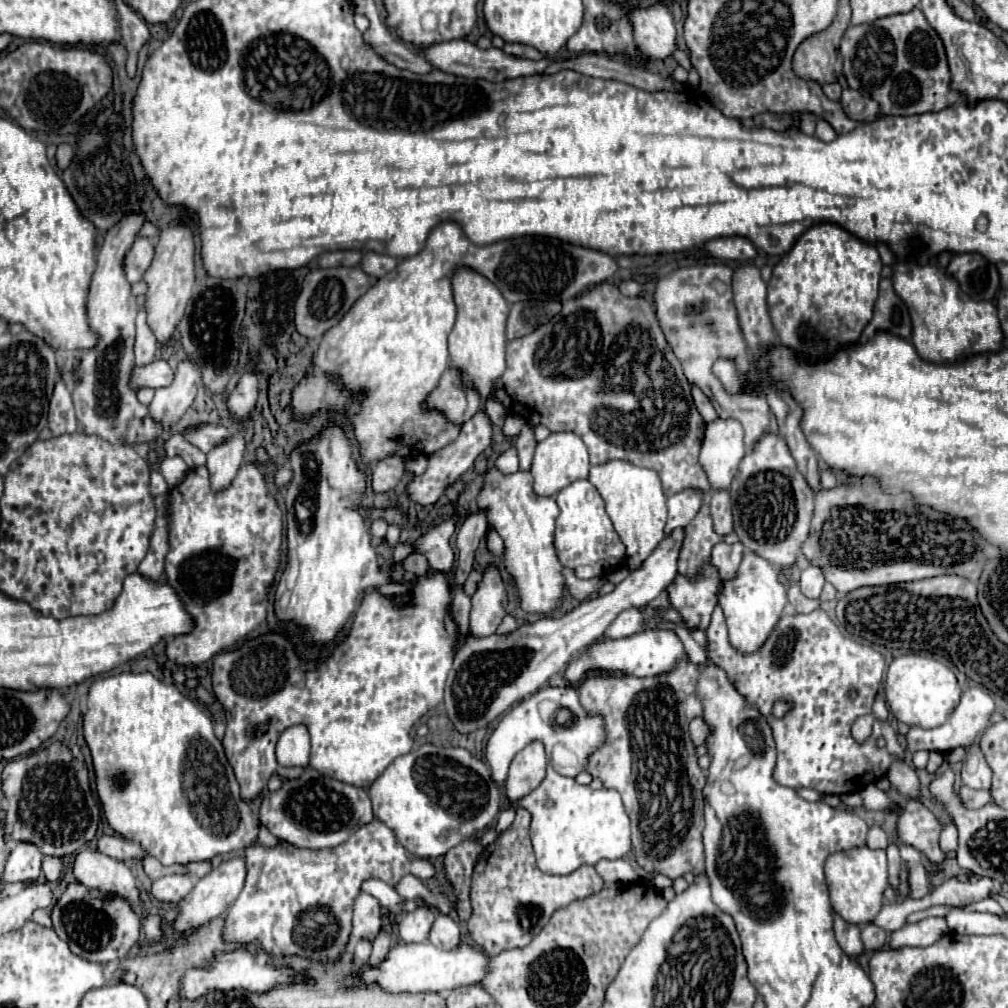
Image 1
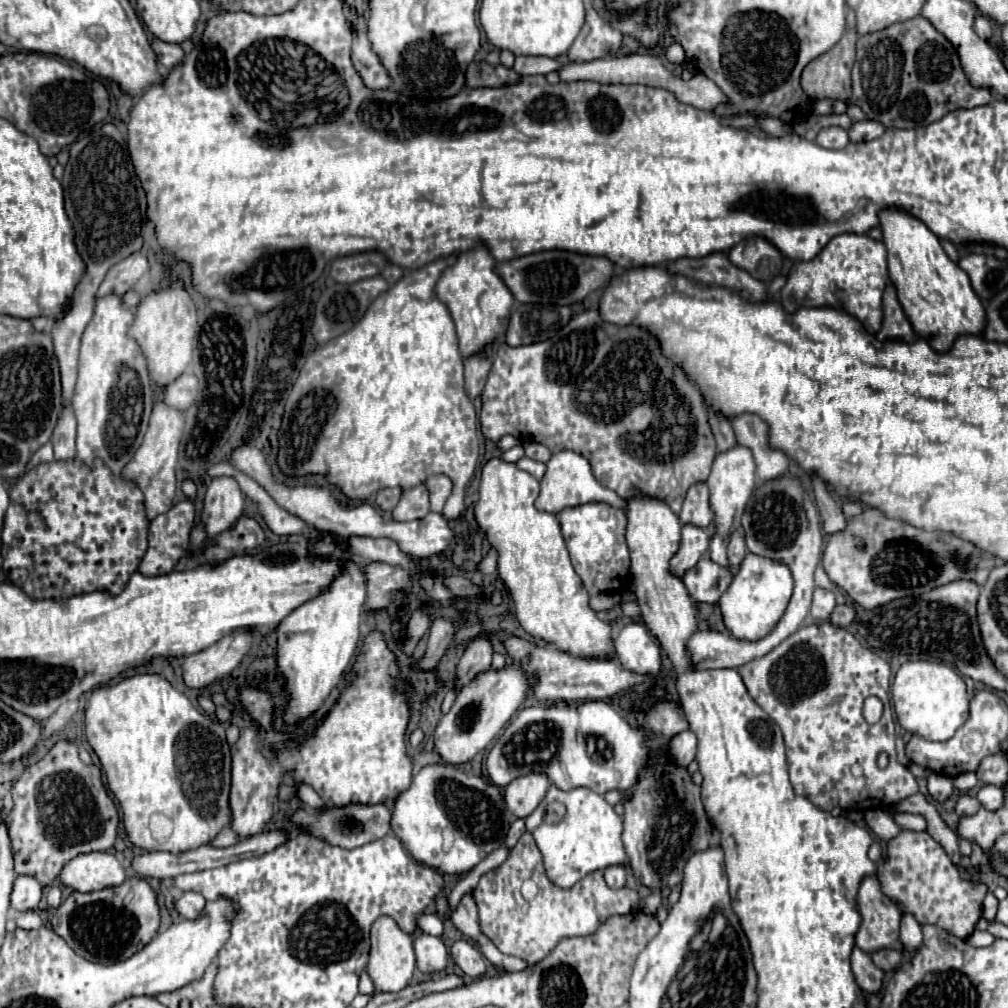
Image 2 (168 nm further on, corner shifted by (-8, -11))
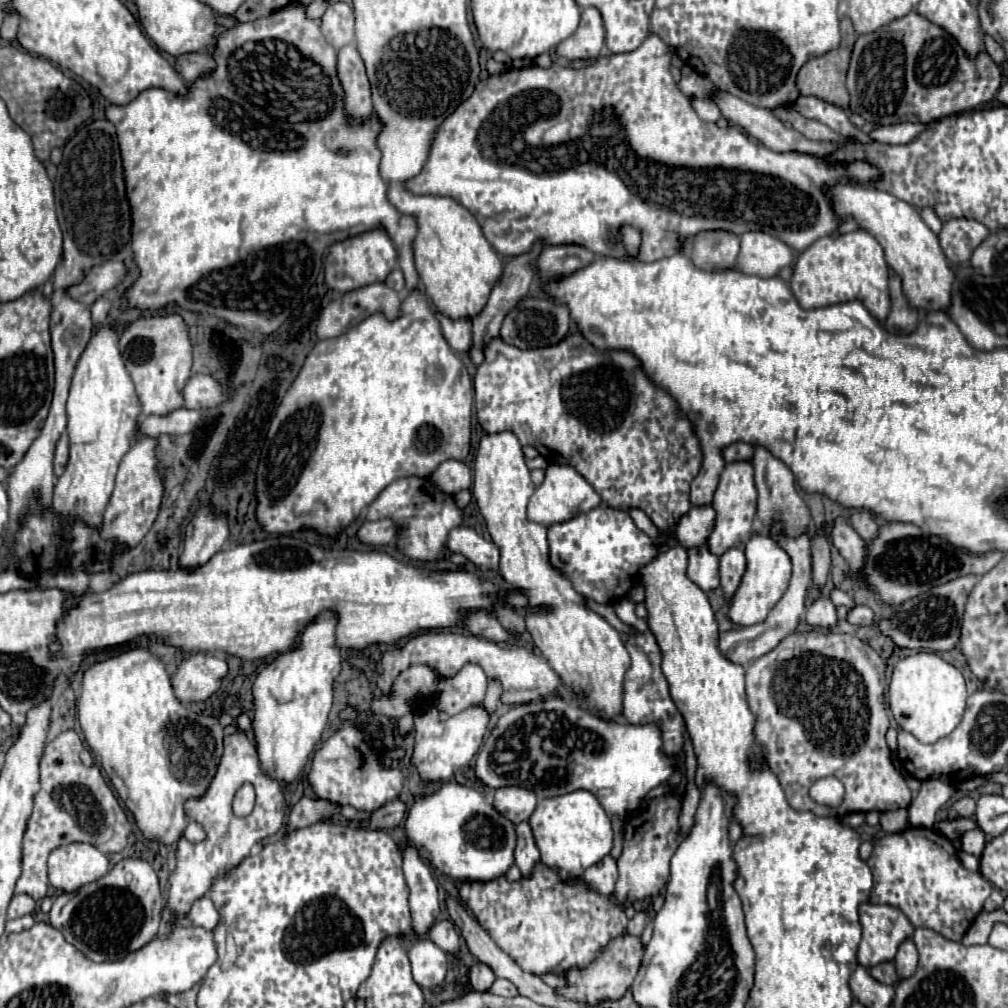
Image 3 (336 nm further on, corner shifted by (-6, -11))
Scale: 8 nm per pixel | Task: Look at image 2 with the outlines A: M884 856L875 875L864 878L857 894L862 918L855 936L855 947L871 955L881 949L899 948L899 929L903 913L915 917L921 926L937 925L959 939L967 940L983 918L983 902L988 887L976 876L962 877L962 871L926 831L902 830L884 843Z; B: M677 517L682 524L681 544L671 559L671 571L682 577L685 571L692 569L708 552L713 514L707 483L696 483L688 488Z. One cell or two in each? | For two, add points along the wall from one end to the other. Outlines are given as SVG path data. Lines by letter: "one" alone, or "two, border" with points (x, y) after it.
A: two, border (875, 874), (879, 882), (879, 888), (902, 913)
B: two, border (682, 526), (685, 523), (690, 523), (710, 529)

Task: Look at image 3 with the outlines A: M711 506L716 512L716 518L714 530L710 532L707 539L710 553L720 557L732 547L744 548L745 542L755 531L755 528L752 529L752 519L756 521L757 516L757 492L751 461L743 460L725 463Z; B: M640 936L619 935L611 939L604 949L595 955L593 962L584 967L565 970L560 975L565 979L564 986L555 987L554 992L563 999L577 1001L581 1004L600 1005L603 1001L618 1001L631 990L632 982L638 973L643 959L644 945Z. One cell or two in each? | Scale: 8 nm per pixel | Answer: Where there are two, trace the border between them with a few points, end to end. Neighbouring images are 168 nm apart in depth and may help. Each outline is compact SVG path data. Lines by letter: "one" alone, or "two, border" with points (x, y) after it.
A: one
B: one

